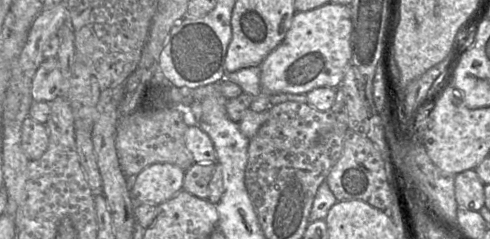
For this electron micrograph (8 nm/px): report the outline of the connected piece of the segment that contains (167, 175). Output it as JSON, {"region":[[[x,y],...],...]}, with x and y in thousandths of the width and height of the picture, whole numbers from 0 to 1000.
{"region":[[[314,682],[294,703],[280,732],[259,741],[259,774],[273,845],[324,858],[373,795],[376,732],[378,711],[355,686]]]}

